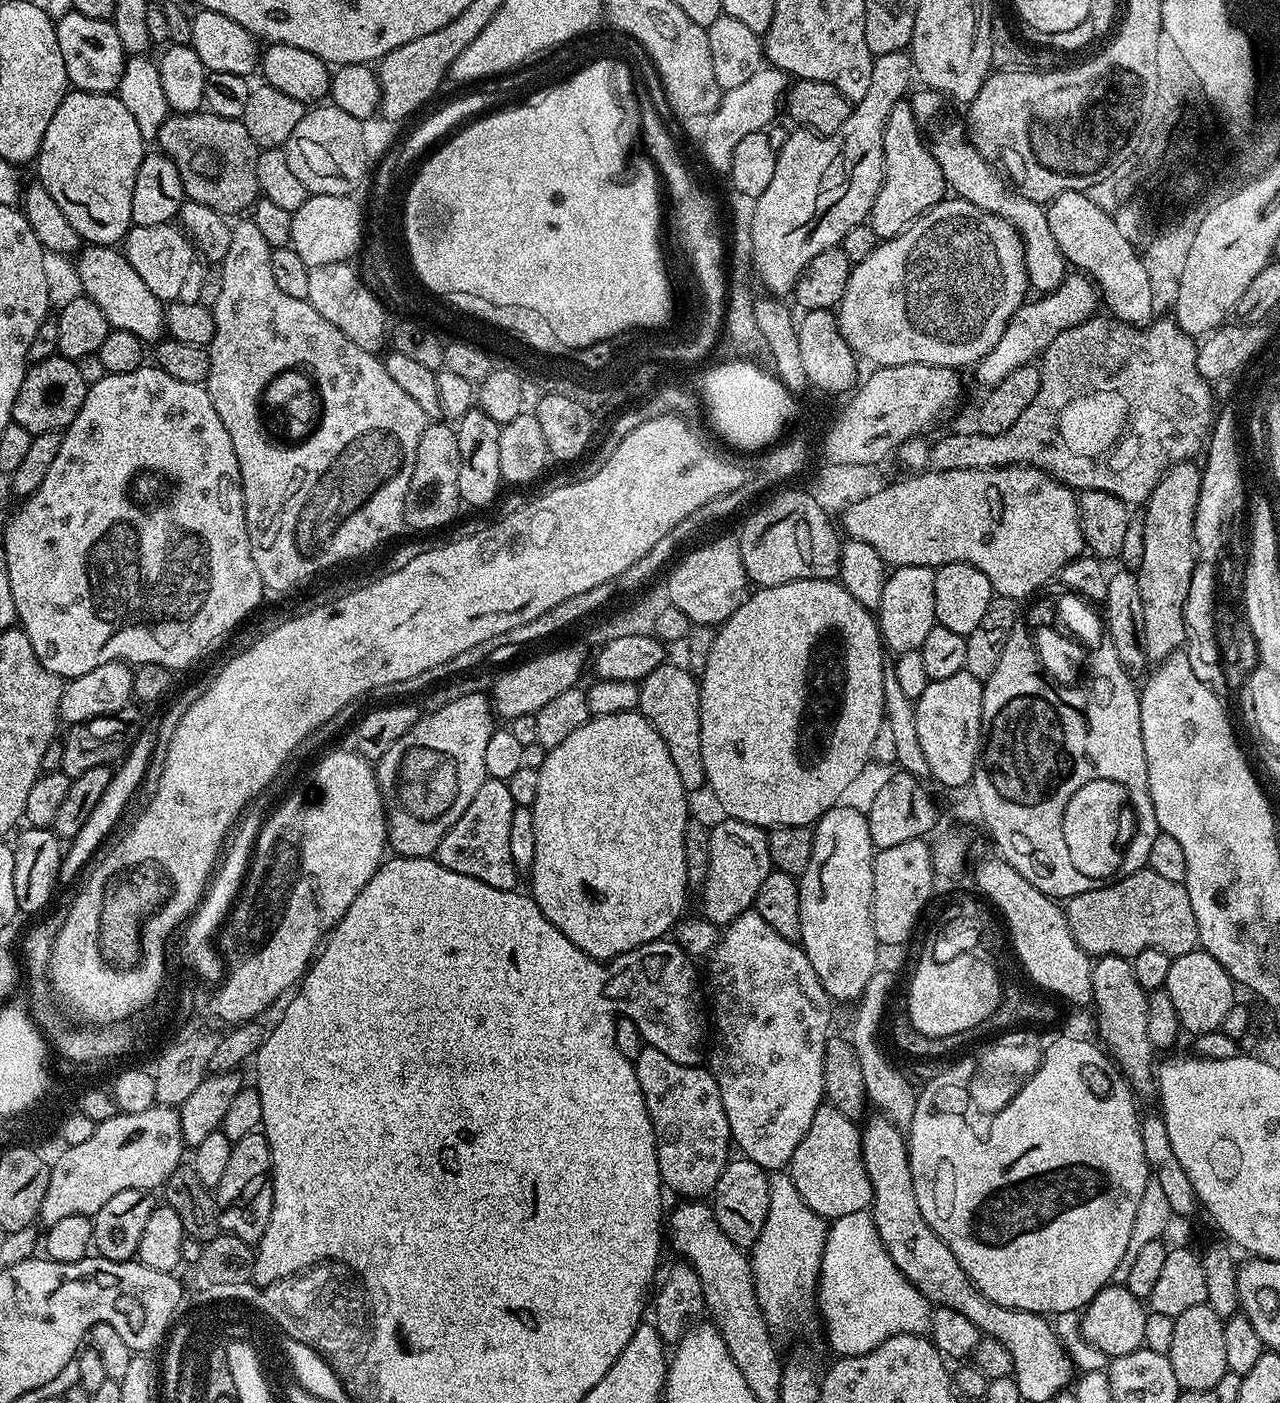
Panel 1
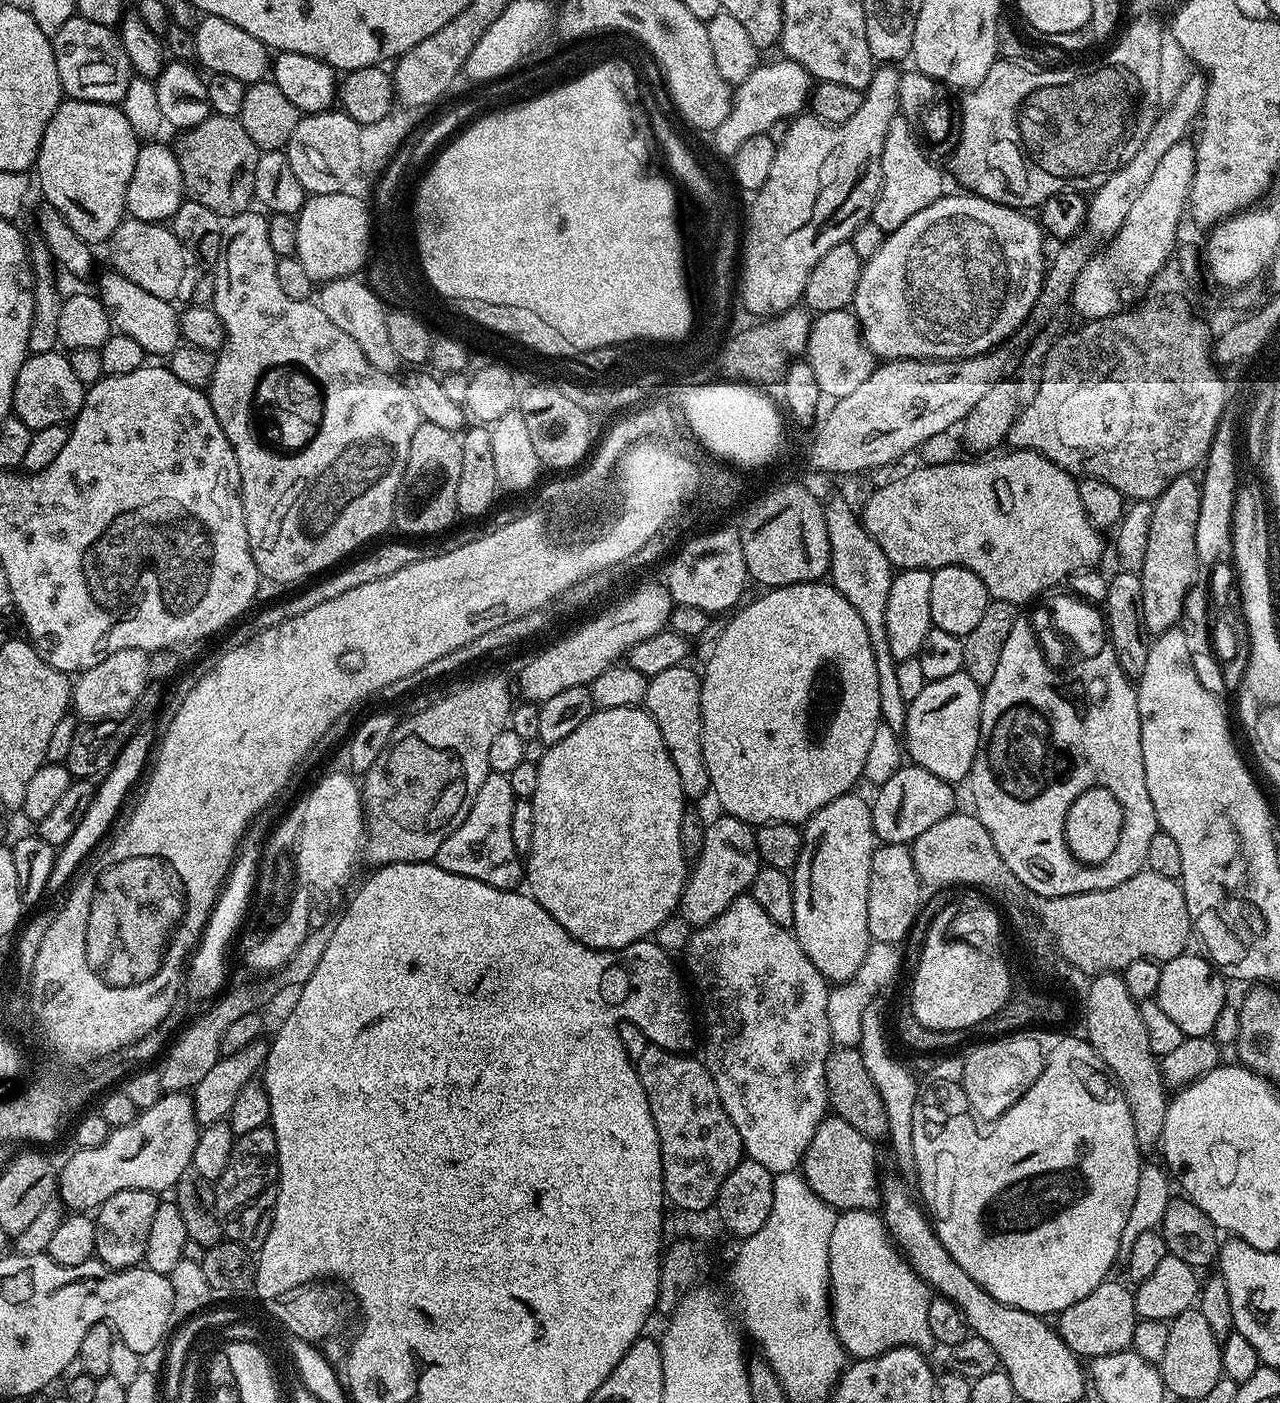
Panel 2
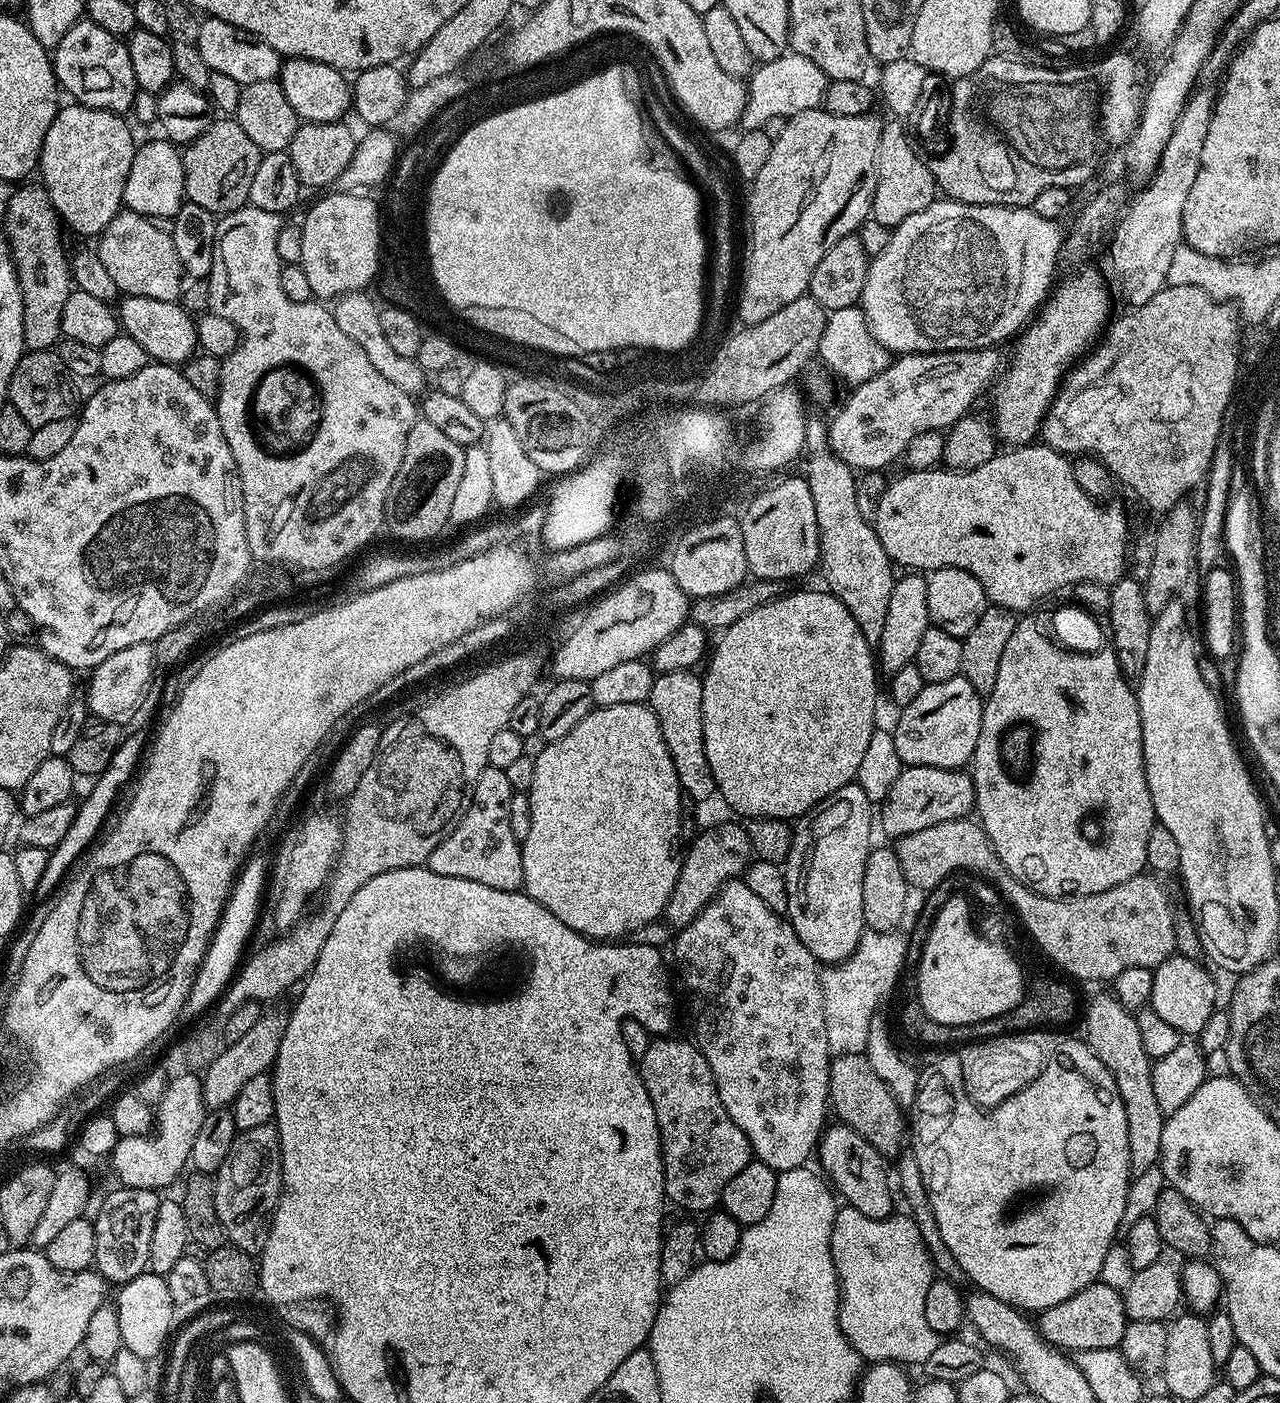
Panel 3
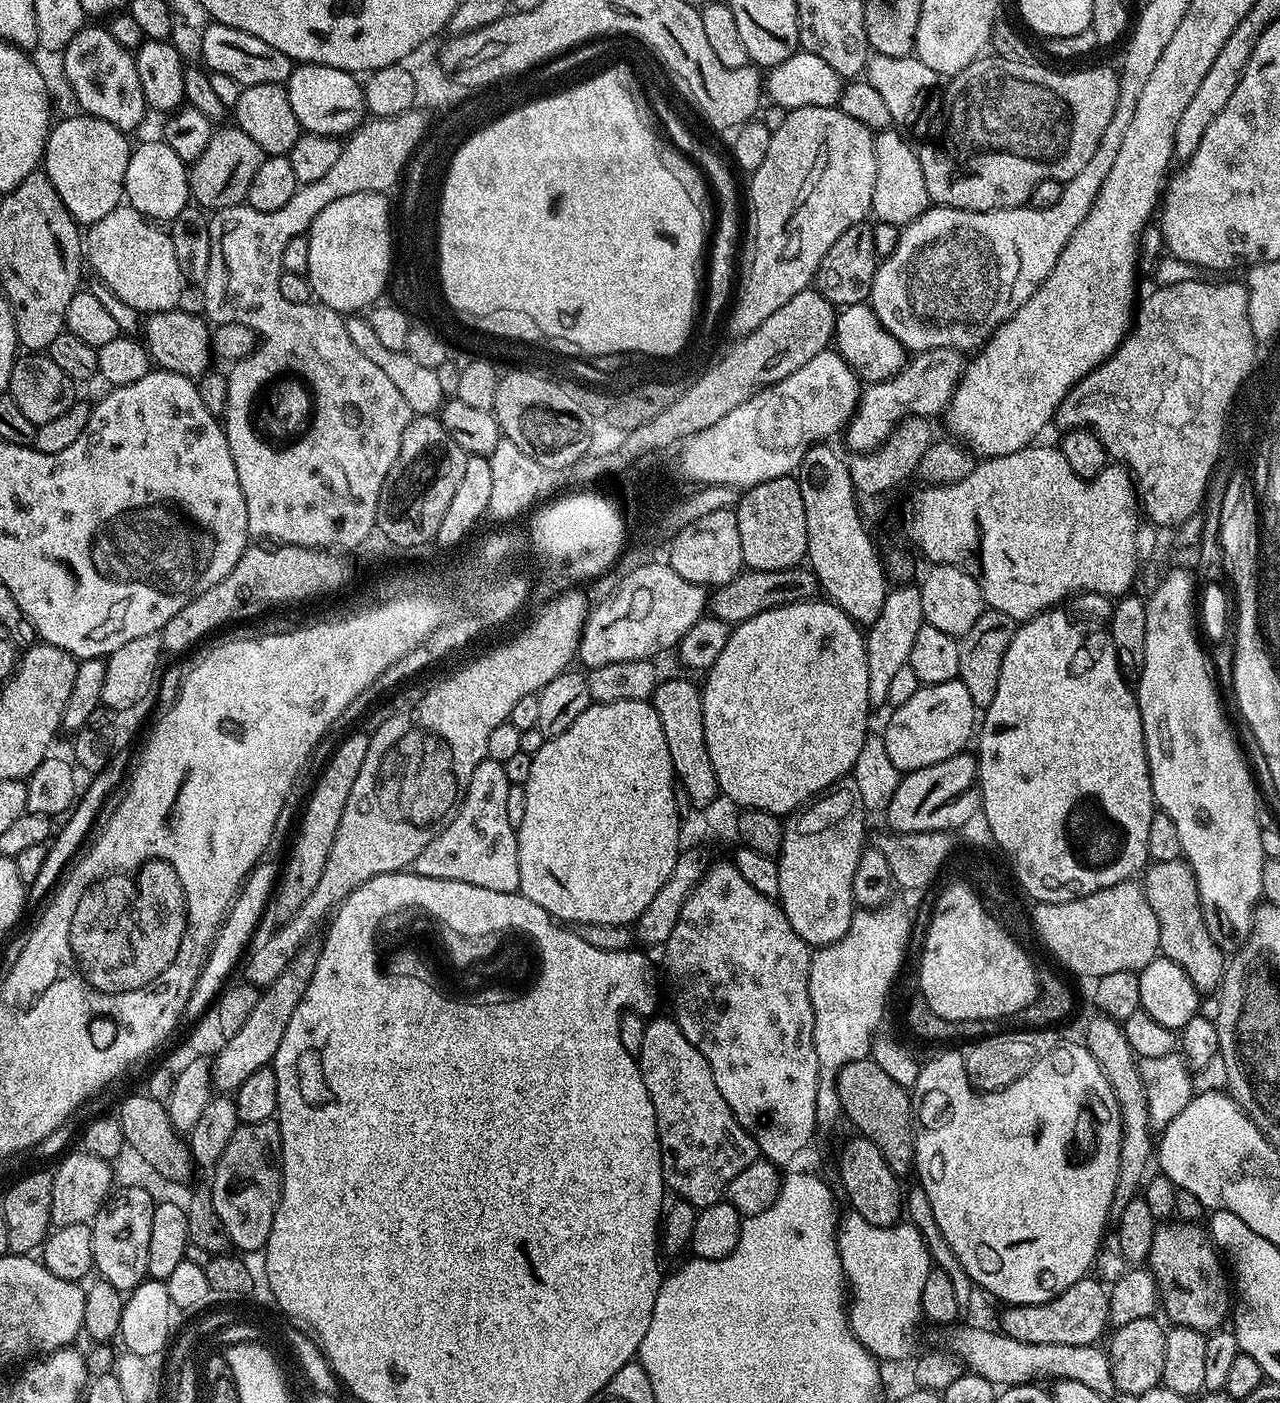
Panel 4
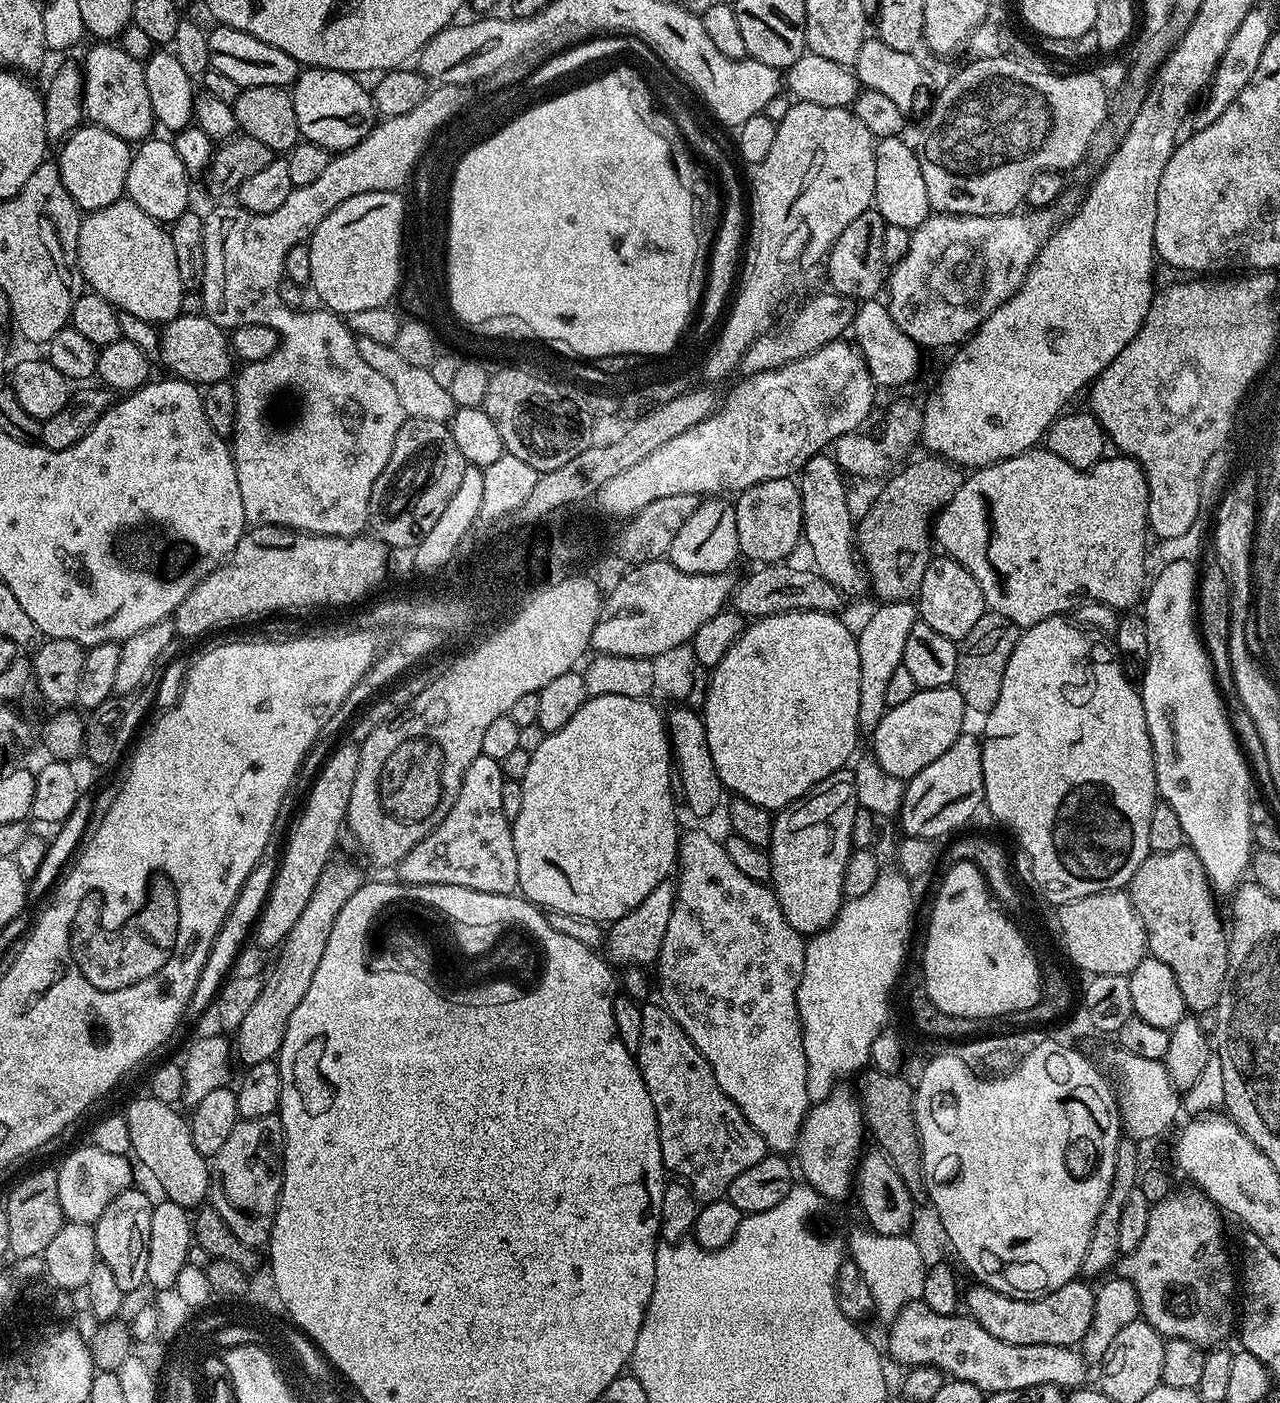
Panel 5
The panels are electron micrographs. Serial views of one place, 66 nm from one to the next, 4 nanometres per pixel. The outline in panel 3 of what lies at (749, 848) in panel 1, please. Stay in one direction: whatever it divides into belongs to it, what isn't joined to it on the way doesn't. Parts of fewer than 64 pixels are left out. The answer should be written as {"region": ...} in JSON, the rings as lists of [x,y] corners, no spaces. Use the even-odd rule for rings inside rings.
{"region":[[[743,823],[716,824],[713,828],[698,833],[693,838],[688,853],[683,853],[678,882],[664,907],[663,923],[672,930],[685,928],[716,897],[726,881],[743,877],[744,869],[752,859],[750,838]]]}

